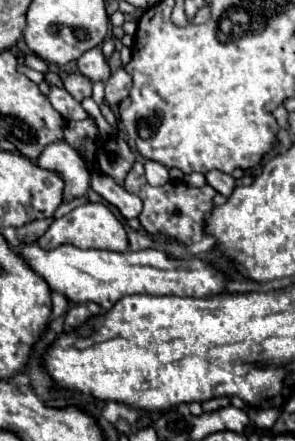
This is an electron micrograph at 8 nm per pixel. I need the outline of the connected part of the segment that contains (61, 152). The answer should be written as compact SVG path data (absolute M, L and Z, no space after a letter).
M66 140L48 144L38 158L38 166L58 172L58 176L66 184L64 200L86 196L90 186L90 174L86 162L82 154L76 148L72 148Z

